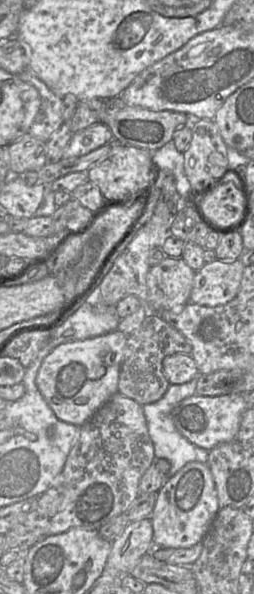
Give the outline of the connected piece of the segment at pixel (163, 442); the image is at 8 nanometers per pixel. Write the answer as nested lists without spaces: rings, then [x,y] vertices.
[[[197,378],[184,384],[170,384],[165,394],[159,400],[142,405],[155,457],[164,458],[170,463],[170,470],[166,475],[166,480],[175,475],[188,462],[198,461],[207,463],[208,461],[209,451],[188,441],[178,431],[172,417],[172,410],[179,402],[196,394],[196,386]]]

